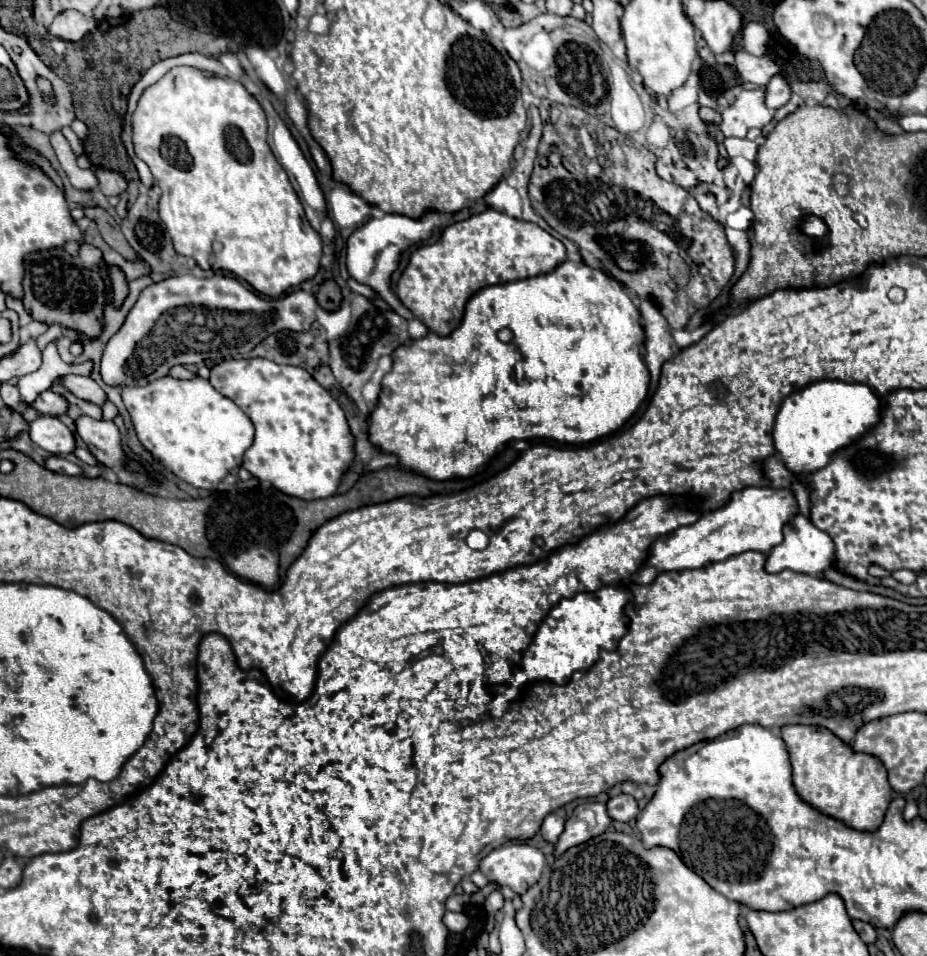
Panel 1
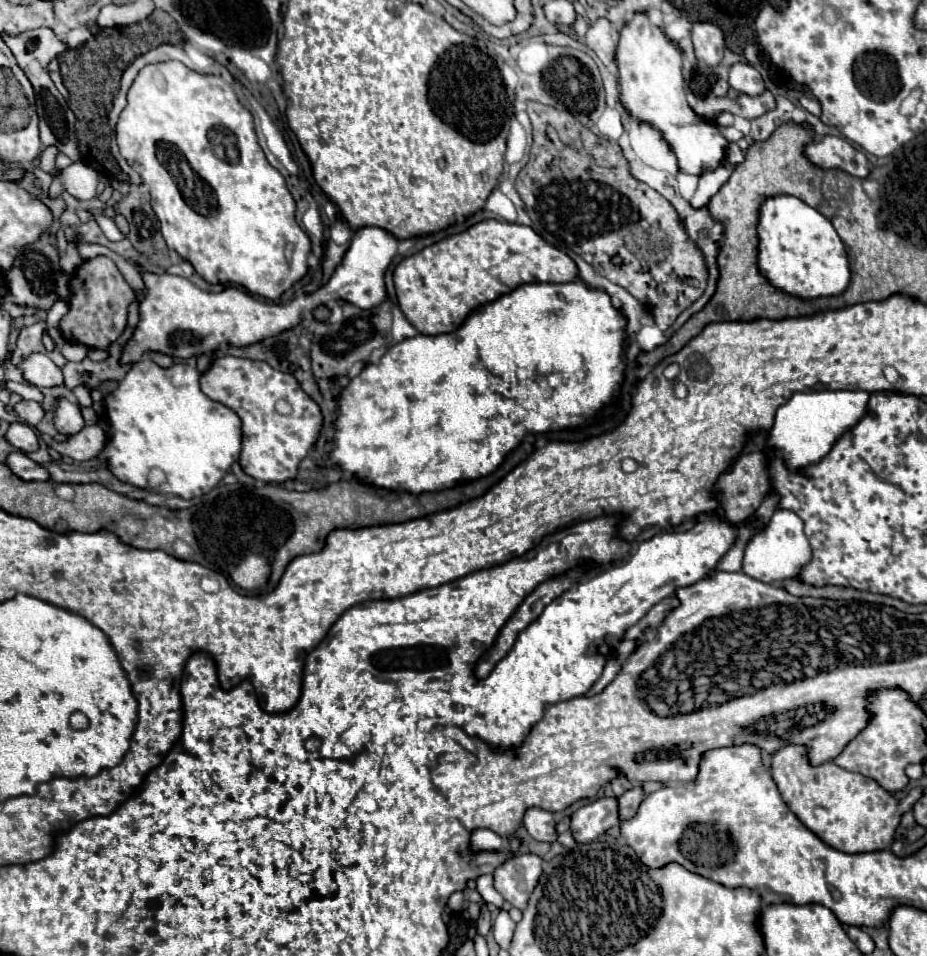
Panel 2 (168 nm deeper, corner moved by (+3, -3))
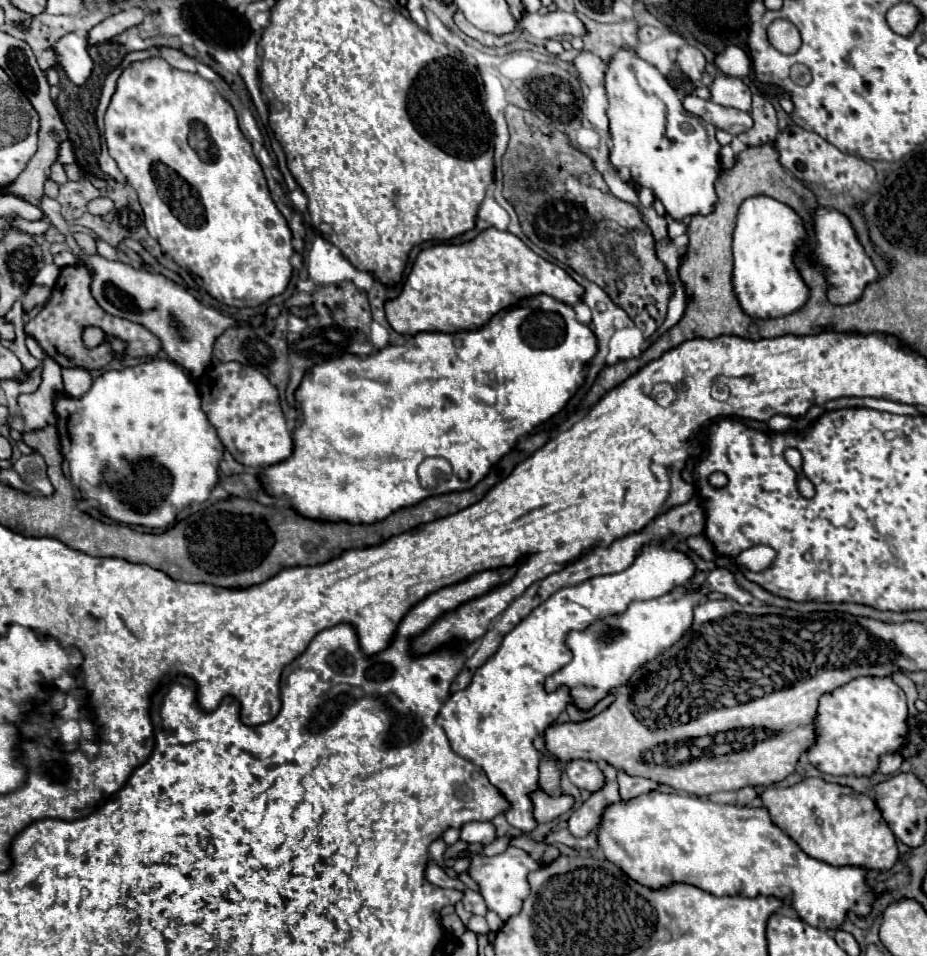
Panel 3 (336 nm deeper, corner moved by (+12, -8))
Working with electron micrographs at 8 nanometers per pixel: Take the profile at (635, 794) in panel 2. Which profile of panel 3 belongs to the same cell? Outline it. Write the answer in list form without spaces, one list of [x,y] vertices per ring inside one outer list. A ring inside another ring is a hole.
[[[625,772],[617,774],[617,782],[619,782],[619,794],[621,794],[621,802],[633,800],[641,794],[647,794],[651,790],[655,790],[659,784],[647,778],[637,778],[637,776],[627,776]]]

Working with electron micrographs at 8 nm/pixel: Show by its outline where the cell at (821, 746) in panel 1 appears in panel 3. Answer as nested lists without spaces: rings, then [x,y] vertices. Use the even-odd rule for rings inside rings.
[[[807,778],[787,788],[767,788],[761,800],[773,824],[791,836],[811,858],[833,866],[863,866],[869,870],[889,870],[899,858],[895,836],[875,800],[849,786]]]

